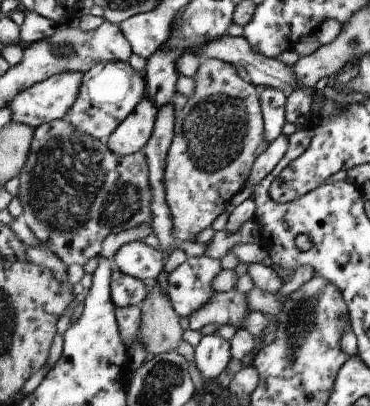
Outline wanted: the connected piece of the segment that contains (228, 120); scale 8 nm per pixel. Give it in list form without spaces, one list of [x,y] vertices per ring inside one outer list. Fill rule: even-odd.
[[[223,59],[203,60],[196,73],[194,95],[188,99],[183,109],[177,112],[176,135],[169,149],[164,183],[168,207],[174,221],[174,237],[180,242],[194,242],[200,231],[212,227],[212,223],[227,211],[234,197],[244,188],[248,188],[246,181],[250,169],[270,144],[264,137],[266,127],[259,88],[252,81],[244,81],[236,68],[232,62]]]

